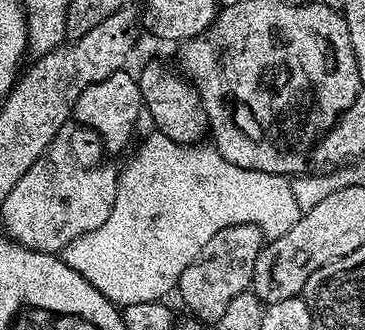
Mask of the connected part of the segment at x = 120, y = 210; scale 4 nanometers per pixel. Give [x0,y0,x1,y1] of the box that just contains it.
[60,132,303,308]

